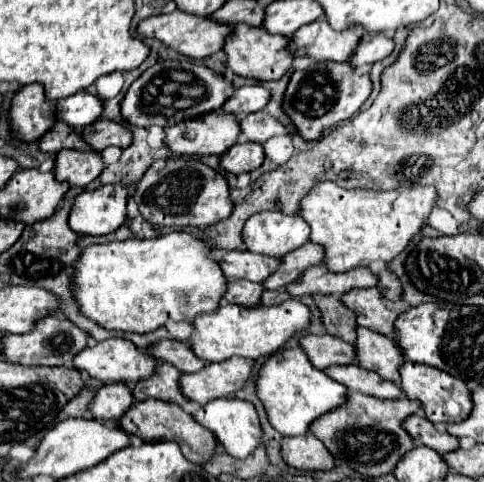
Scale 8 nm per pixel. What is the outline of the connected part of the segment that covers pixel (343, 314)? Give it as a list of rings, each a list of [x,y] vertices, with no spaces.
[[[316,294],[314,300],[322,312],[322,322],[326,326],[326,332],[340,338],[340,340],[354,344],[356,342],[356,328],[358,328],[356,314],[350,308],[346,308],[340,298]]]

